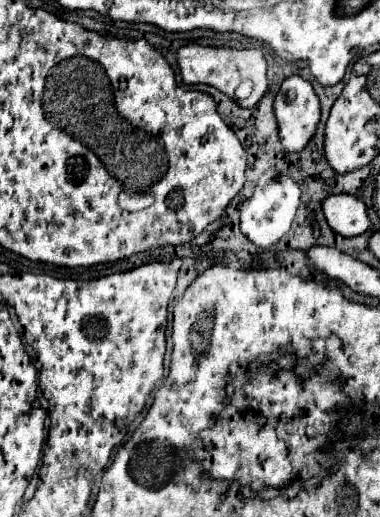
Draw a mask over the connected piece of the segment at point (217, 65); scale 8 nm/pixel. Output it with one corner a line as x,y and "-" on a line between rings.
189,44
177,50
177,60
179,60
179,70
183,76
185,84
209,84
213,88
217,88
219,92
227,94
231,100
235,98
235,90
237,86
251,78
255,82
255,90
249,96
249,100
239,102
243,108
253,108
255,104
259,104
259,100
265,96
267,88
269,88
269,80
267,80
267,60
263,56
261,50
235,50
235,48
211,48
211,46
199,46
199,44

